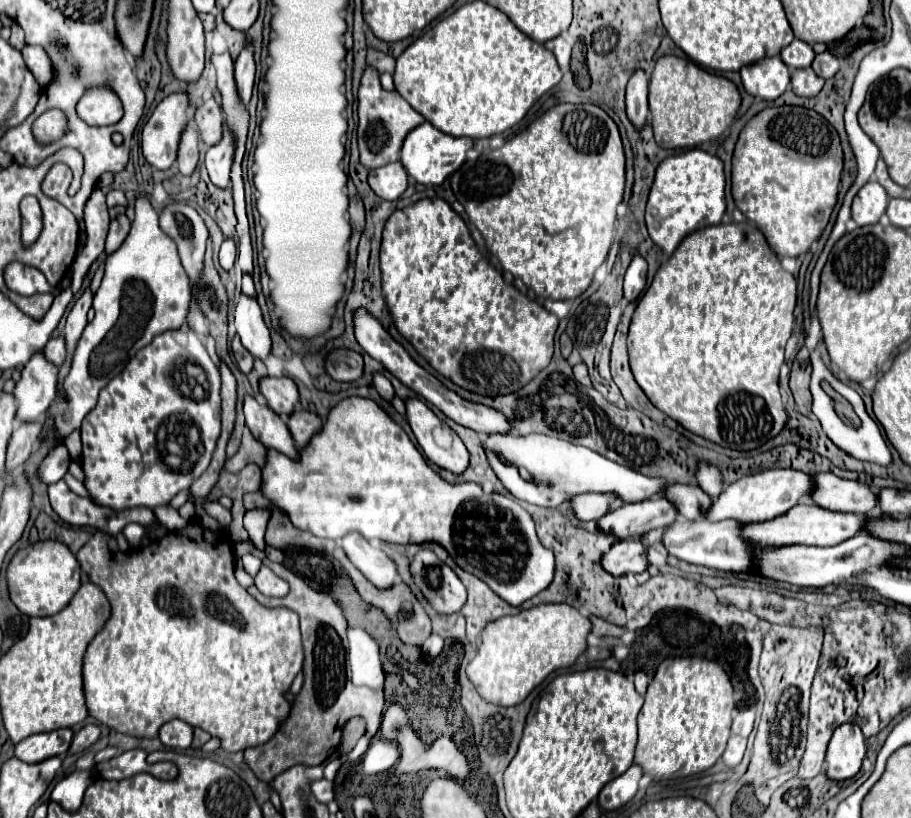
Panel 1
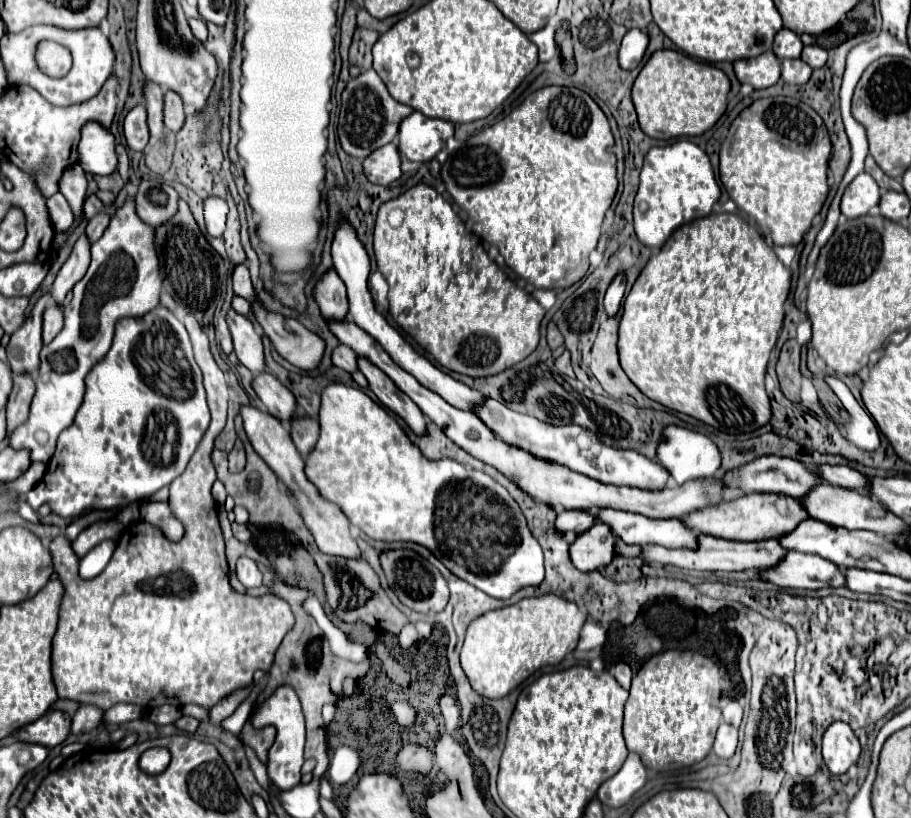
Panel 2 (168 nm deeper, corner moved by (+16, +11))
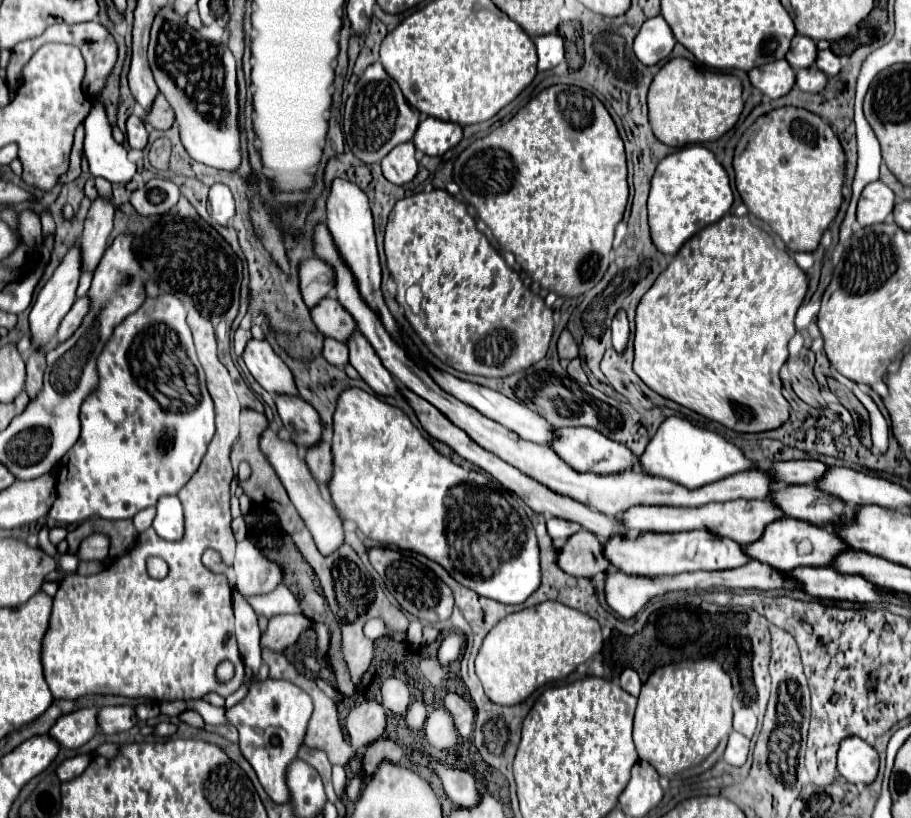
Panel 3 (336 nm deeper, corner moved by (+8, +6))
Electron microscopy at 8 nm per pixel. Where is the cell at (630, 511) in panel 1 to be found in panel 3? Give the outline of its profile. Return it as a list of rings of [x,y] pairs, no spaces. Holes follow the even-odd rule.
[[[550,517],[546,519],[546,531],[552,537],[552,541],[564,541],[568,539],[572,533],[580,531],[580,525],[572,523],[572,521],[564,521],[558,517]]]

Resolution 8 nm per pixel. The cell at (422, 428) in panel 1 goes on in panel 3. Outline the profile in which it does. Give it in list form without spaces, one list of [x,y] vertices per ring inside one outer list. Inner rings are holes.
[[[352,333],[346,341],[348,351],[350,351],[350,365],[360,373],[360,377],[378,393],[378,395],[396,395],[398,387],[394,377],[390,375],[390,371],[382,365],[382,361],[378,359],[376,351],[372,349],[372,345],[360,335],[360,333]]]

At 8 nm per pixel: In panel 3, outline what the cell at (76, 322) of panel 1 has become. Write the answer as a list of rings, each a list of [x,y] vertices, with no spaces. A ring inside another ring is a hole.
[[[98,195],[92,201],[92,207],[84,221],[84,233],[80,237],[84,269],[94,269],[100,263],[112,231],[114,211],[116,211],[116,205],[112,199]]]

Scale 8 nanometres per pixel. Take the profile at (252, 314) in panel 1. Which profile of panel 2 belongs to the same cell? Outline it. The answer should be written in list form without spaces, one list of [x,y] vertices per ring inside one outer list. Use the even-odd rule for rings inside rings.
[[[234,308],[228,310],[226,322],[234,340],[234,352],[238,360],[250,368],[250,372],[256,376],[266,370],[264,366],[264,352],[262,352],[262,338],[256,334],[254,324],[248,316],[238,314]]]

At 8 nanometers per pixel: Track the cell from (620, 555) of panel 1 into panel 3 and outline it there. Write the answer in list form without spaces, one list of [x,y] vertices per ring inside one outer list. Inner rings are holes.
[[[580,529],[560,547],[556,563],[572,577],[594,577],[608,567],[608,561],[604,561],[600,553],[600,545],[594,533]]]

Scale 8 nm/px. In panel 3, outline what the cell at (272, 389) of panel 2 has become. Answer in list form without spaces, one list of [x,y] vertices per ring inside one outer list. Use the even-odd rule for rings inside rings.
[[[278,395],[276,397],[278,415],[298,447],[314,447],[322,441],[322,421],[316,409],[304,403],[300,397]]]

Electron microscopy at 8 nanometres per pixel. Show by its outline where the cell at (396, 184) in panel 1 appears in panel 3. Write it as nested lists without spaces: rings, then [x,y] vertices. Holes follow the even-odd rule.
[[[402,143],[398,147],[394,147],[384,159],[382,159],[382,173],[388,181],[396,183],[396,185],[404,185],[408,181],[414,179],[414,175],[418,173],[418,161],[414,157],[416,149],[414,143]]]

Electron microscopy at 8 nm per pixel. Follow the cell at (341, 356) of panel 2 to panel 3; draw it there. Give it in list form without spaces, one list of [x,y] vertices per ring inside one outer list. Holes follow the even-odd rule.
[[[324,337],[324,347],[322,347],[322,357],[336,365],[336,367],[344,367],[348,363],[348,347],[332,337]]]

